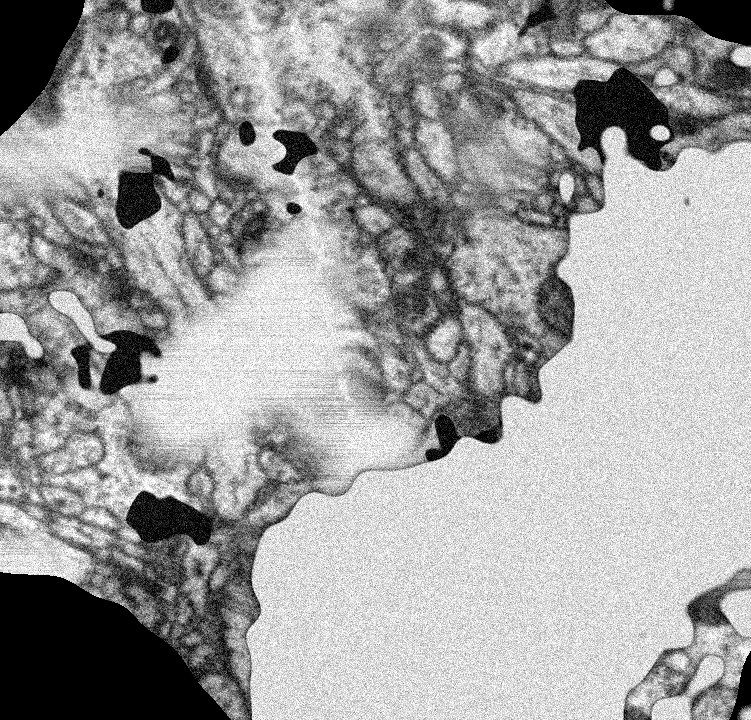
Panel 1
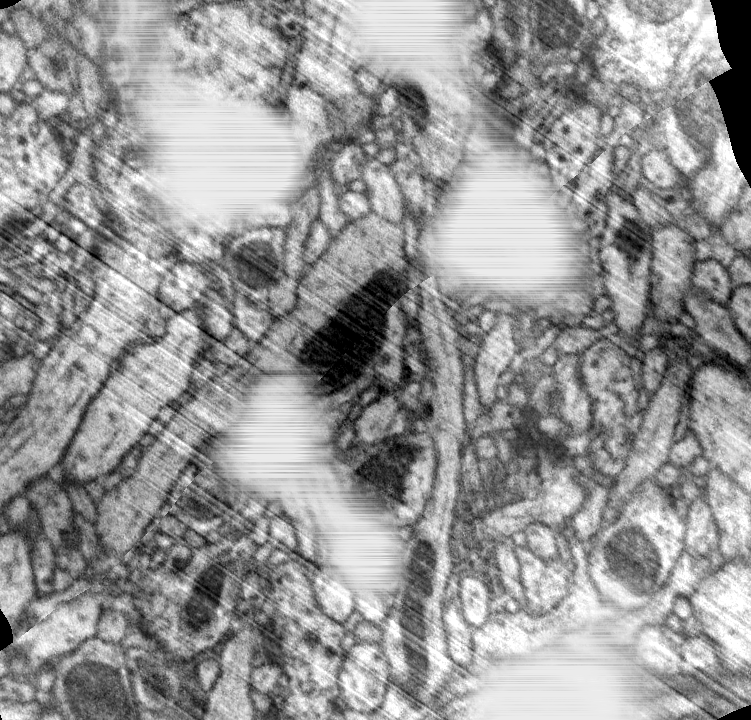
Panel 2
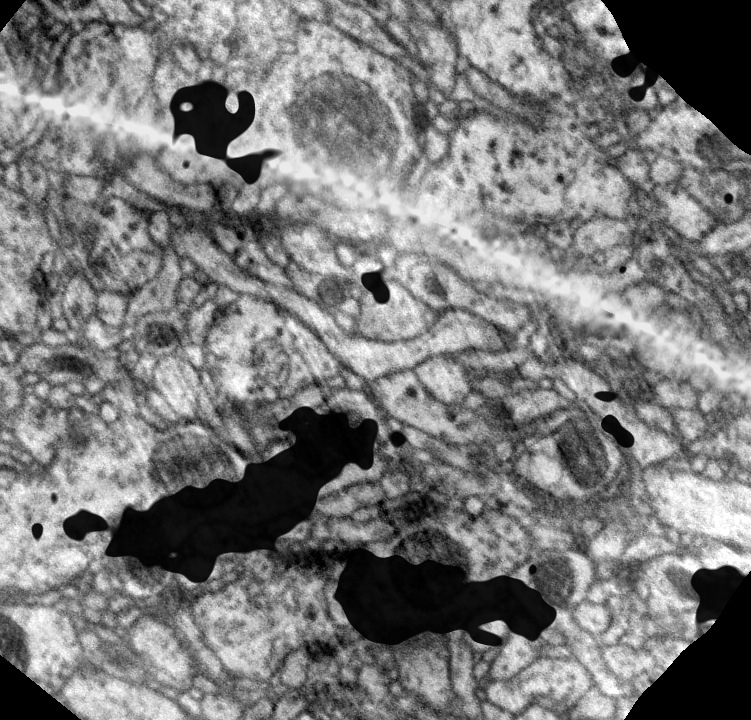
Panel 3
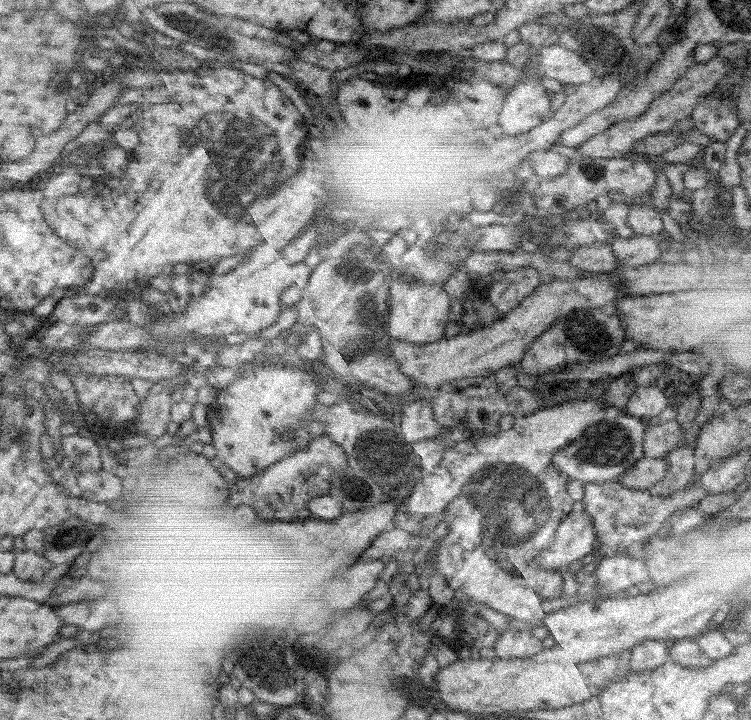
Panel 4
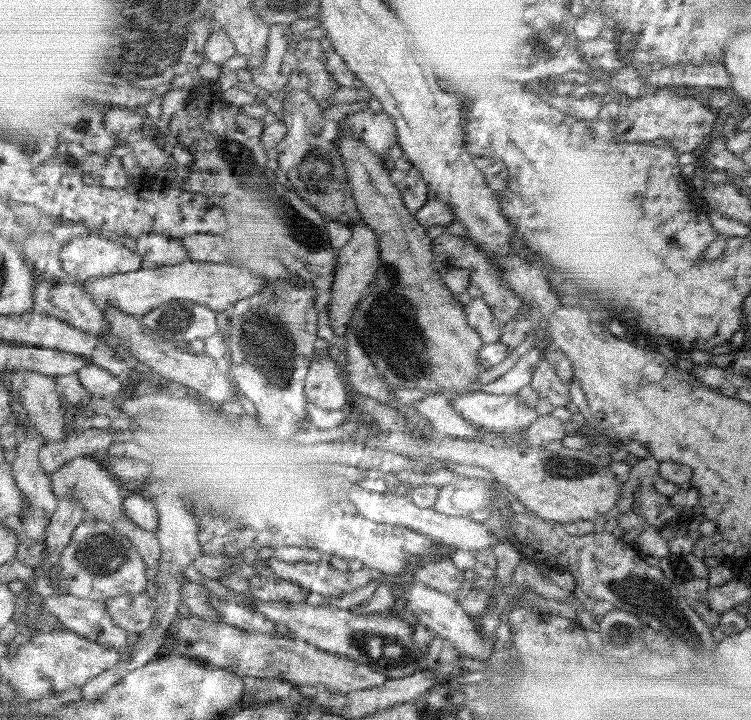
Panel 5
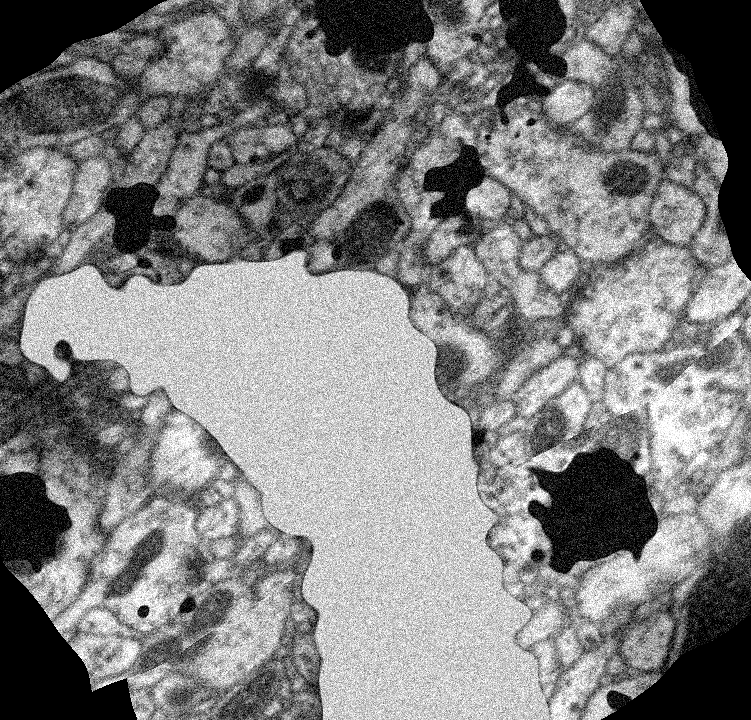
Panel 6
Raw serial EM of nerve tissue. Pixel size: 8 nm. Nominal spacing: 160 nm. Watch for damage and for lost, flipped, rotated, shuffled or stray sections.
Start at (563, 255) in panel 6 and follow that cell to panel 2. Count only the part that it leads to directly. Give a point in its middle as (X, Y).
(474, 593)

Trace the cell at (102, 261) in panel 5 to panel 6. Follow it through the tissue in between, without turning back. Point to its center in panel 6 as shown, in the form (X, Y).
(568, 101)

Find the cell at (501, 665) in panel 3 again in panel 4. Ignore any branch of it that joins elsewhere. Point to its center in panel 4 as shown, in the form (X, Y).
(621, 516)

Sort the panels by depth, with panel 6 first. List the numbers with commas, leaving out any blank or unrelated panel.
6, 2, 5, 1, 4, 3

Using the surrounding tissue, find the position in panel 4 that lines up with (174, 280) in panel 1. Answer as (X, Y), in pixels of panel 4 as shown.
(181, 331)

